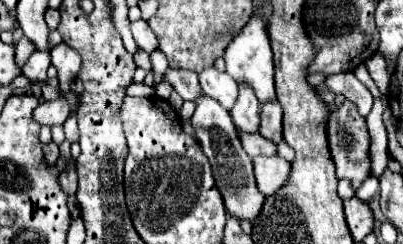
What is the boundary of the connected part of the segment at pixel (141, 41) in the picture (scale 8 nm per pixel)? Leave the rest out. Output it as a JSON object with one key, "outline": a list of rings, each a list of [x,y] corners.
{"outline":[[[137,20],[131,24],[133,30],[133,38],[137,42],[137,46],[145,52],[153,52],[157,48],[157,38],[153,34],[153,30],[149,28],[149,24],[145,20]]]}

